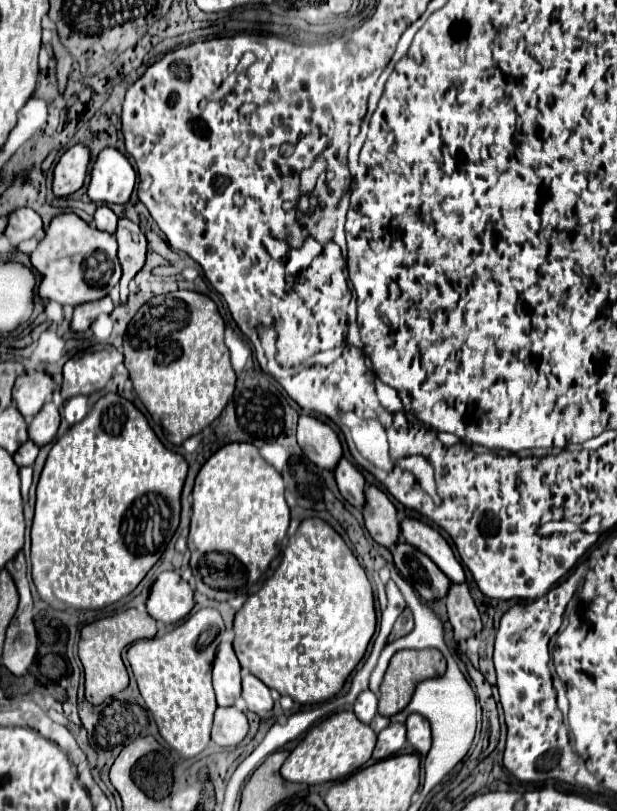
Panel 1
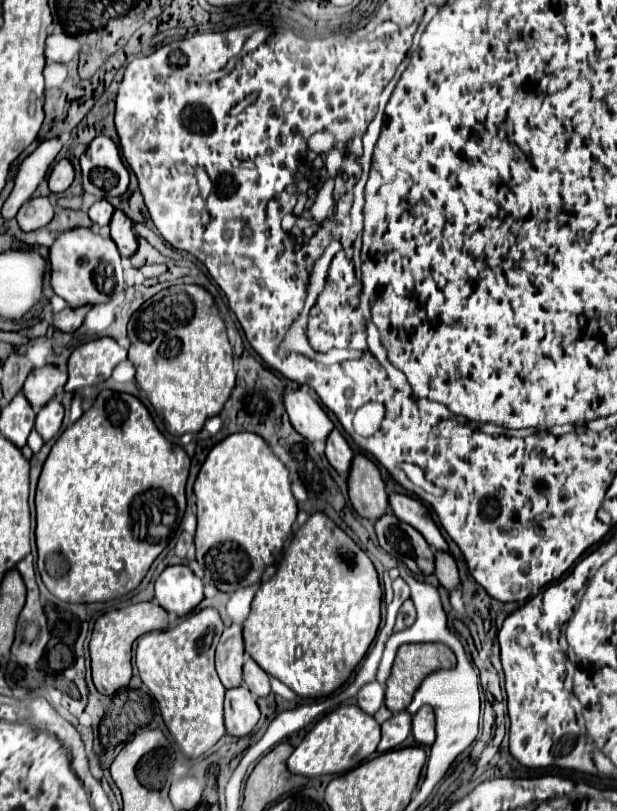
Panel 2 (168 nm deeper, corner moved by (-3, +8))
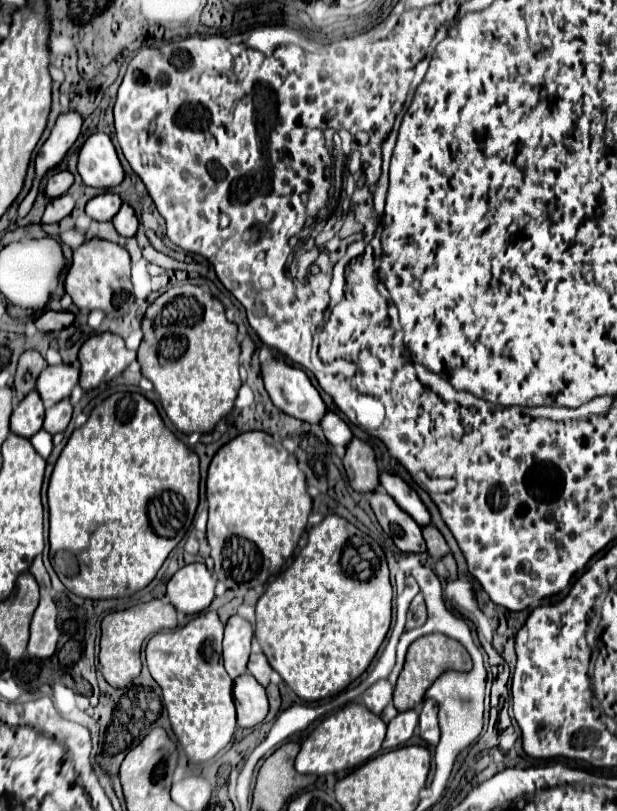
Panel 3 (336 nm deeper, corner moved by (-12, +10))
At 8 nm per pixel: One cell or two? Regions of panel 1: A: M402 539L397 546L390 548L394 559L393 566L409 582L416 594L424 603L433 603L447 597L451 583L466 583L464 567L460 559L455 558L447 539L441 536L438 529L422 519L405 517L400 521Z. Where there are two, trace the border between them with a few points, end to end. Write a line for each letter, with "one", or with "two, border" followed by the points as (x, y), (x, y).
A: two, border (402, 539), (424, 553), (452, 582)

